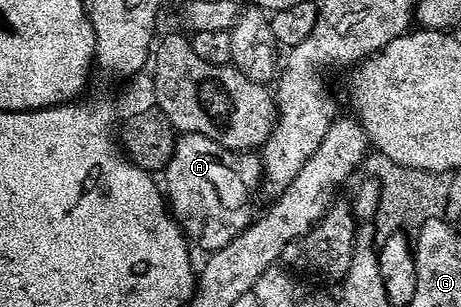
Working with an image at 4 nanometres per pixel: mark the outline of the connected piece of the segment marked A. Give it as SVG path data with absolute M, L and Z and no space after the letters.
M183 132L175 139L174 153L164 169L164 192L168 197L168 207L175 220L182 226L191 241L194 240L209 254L228 246L255 219L254 195L259 195L262 183L262 157L254 150L235 150L220 146L217 140L204 138L204 134Z

